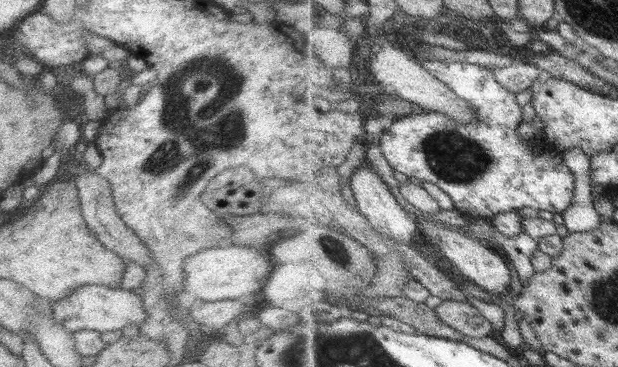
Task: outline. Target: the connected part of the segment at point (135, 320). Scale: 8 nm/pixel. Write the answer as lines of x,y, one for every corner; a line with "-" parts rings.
88,284
76,288
70,296
53,302
52,317
73,334
82,330
98,333
122,330
126,326
140,326
145,319
142,299
132,291
111,288
103,285

